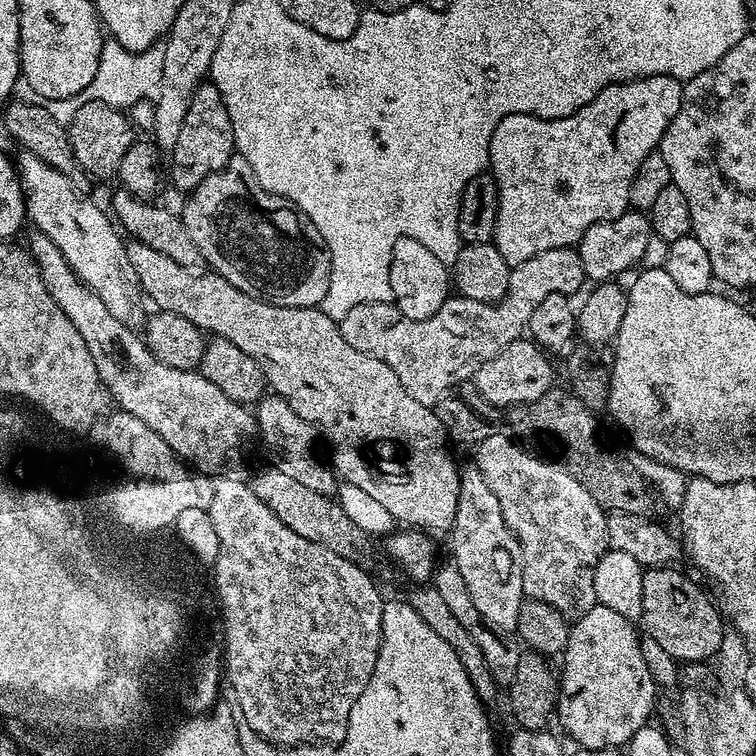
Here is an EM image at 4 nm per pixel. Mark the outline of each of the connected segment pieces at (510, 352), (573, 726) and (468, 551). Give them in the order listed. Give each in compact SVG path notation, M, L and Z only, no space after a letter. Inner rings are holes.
M521 338L510 342L506 350L494 354L494 358L482 362L474 370L475 395L496 410L507 410L516 404L534 402L542 398L542 394L551 392L554 387L552 364L548 360L551 360L549 355L532 343L531 339Z
M600 603L584 616L575 617L568 634L568 645L562 653L564 669L558 672L555 715L558 720L560 716L561 726L568 731L570 739L577 740L580 748L623 749L634 738L634 734L638 734L638 730L649 723L648 715L656 702L658 687L639 650L641 637L635 623Z
M474 466L459 469L460 485L458 486L458 510L454 514L454 522L450 529L452 536L451 563L458 566L462 579L466 581L466 590L470 590L470 602L478 609L484 624L492 632L501 634L515 633L518 626L518 610L525 602L524 579L520 573L521 563L518 559L520 544L516 533L510 527L509 517L504 517L505 505L490 490L490 482L482 478L482 474Z

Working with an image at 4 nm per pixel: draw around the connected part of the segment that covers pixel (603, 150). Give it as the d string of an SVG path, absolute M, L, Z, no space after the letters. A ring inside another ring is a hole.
M644 76L641 80L629 80L627 84L611 84L609 88L603 88L586 106L582 106L574 114L563 116L557 120L544 120L541 116L531 116L530 114L510 114L502 117L490 138L488 162L490 174L496 179L496 189L498 190L498 218L492 239L499 254L502 254L502 258L508 265L515 266L522 262L530 262L530 258L534 258L546 250L571 248L579 245L582 234L586 234L586 230L590 230L590 226L594 226L598 222L613 220L621 216L623 212L629 211L632 202L632 183L636 180L640 167L646 163L649 156L659 149L662 134L666 134L666 126L670 126L674 114L678 114L680 99L683 96L684 90L681 81L675 80L673 76Z

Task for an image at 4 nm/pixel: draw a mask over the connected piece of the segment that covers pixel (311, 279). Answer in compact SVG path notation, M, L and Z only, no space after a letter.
M234 154L222 170L210 174L194 191L187 193L182 211L186 234L198 246L203 263L218 273L230 286L238 286L242 294L250 294L262 302L291 308L319 308L328 293L332 277L332 259L322 234L286 198L267 192L254 178L254 170L246 158Z

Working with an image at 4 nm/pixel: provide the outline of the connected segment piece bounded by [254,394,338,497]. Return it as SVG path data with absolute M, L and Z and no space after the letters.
M275 394L260 397L254 408L254 415L259 435L264 435L265 442L280 455L274 460L278 471L286 474L286 478L294 478L294 482L306 486L306 490L314 490L318 494L331 497L338 487L338 477L335 471L324 472L319 458L316 457L318 429L306 422L306 418L298 418L298 414L294 414L294 406L290 406L281 396Z

